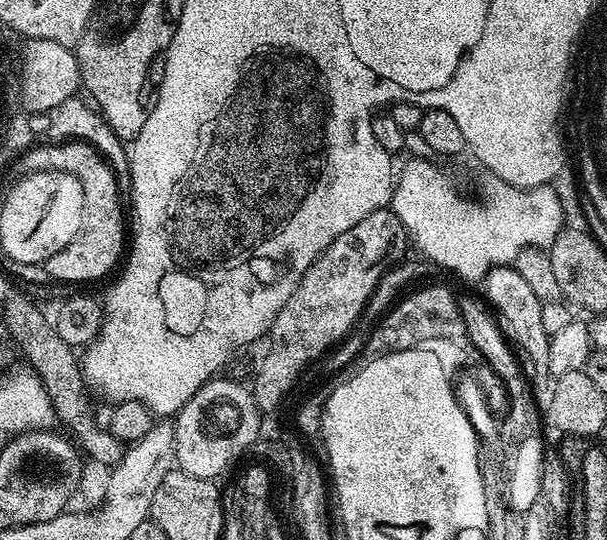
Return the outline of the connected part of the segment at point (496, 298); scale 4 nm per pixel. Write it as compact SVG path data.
M514 265L491 268L483 276L481 286L490 310L497 316L499 326L518 354L519 364L523 366L523 373L528 383L535 389L543 386L546 388L552 382L553 376L549 369L551 336L545 333L545 325L541 321L541 309L544 303L535 296L533 288L525 282L521 273L517 273Z

